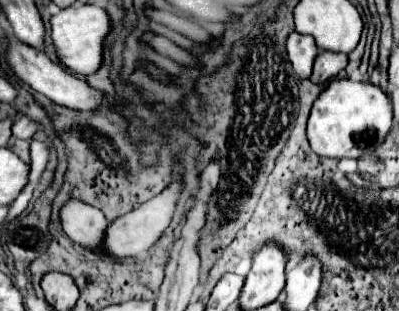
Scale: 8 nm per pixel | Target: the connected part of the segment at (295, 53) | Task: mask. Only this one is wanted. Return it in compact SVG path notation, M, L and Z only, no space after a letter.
M291 33L287 37L287 55L289 55L289 61L295 69L295 73L301 79L309 79L313 59L317 57L315 39L307 37L307 35L301 35L301 33Z

